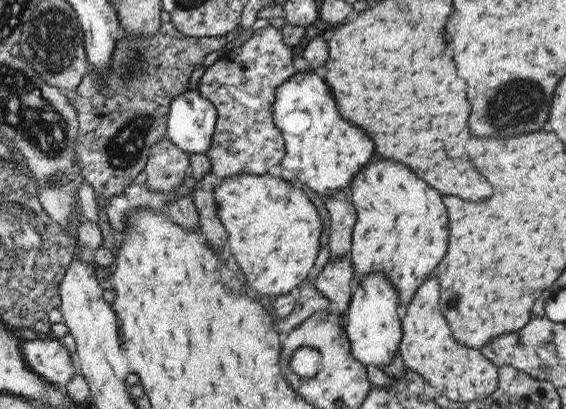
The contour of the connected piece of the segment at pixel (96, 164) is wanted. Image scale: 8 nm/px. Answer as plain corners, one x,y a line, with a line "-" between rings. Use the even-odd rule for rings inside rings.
162,22
158,31
150,37
126,37
126,33
122,33
116,39
108,68
110,75
102,81
102,91
96,89
96,83
100,81
94,71
87,70
82,75
80,83
74,87
76,96
70,99
70,104
78,112
78,135
74,152
83,180
92,187
97,203
119,197
124,193
126,185
141,175
150,148
165,135
170,101
186,91
190,73
200,66
204,57
211,51
224,48
226,43
225,36
188,37
176,31
170,22

